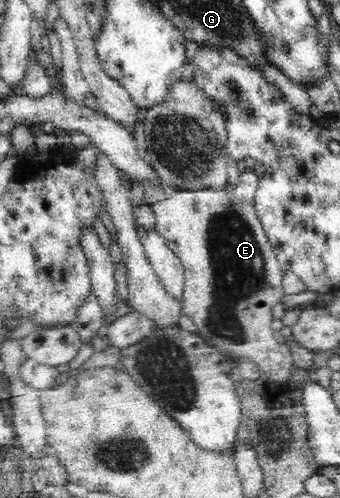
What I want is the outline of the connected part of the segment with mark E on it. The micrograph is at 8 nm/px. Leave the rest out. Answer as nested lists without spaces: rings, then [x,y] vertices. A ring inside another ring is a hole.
[[[227,188],[222,191],[218,191],[216,189],[200,189],[200,191],[178,190],[178,195],[176,195],[176,197],[153,203],[151,208],[155,215],[154,230],[166,240],[170,250],[180,258],[180,260],[182,260],[182,264],[184,264],[186,283],[184,283],[183,314],[192,318],[196,334],[204,338],[204,341],[208,342],[211,346],[216,346],[226,354],[230,355],[232,361],[243,357],[244,359],[249,359],[252,363],[255,363],[259,367],[259,372],[265,377],[265,380],[268,383],[286,385],[288,381],[292,381],[292,379],[297,375],[295,365],[293,364],[293,355],[290,355],[290,353],[280,353],[276,351],[280,344],[276,342],[276,339],[272,335],[273,330],[270,328],[270,323],[274,319],[272,318],[272,307],[282,301],[284,295],[286,295],[282,287],[284,271],[272,250],[272,245],[266,235],[266,230],[257,216],[254,206],[241,203],[241,201],[232,194],[231,188]]]

